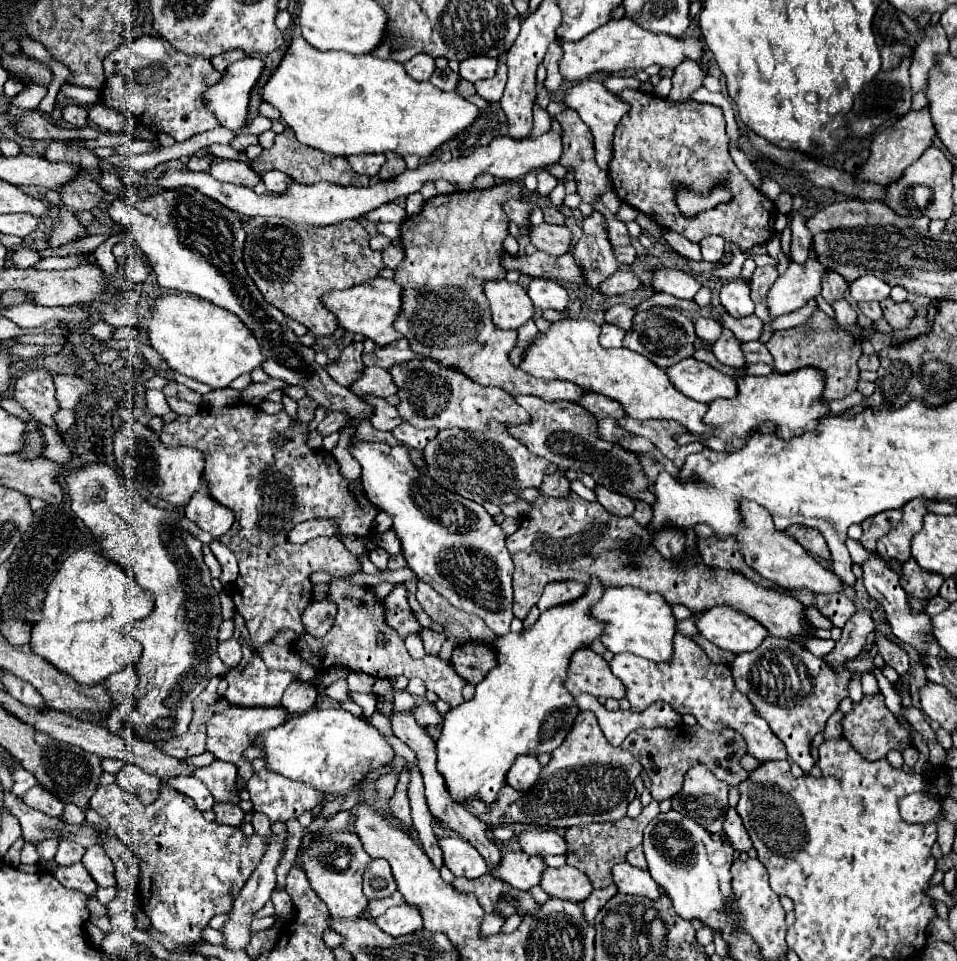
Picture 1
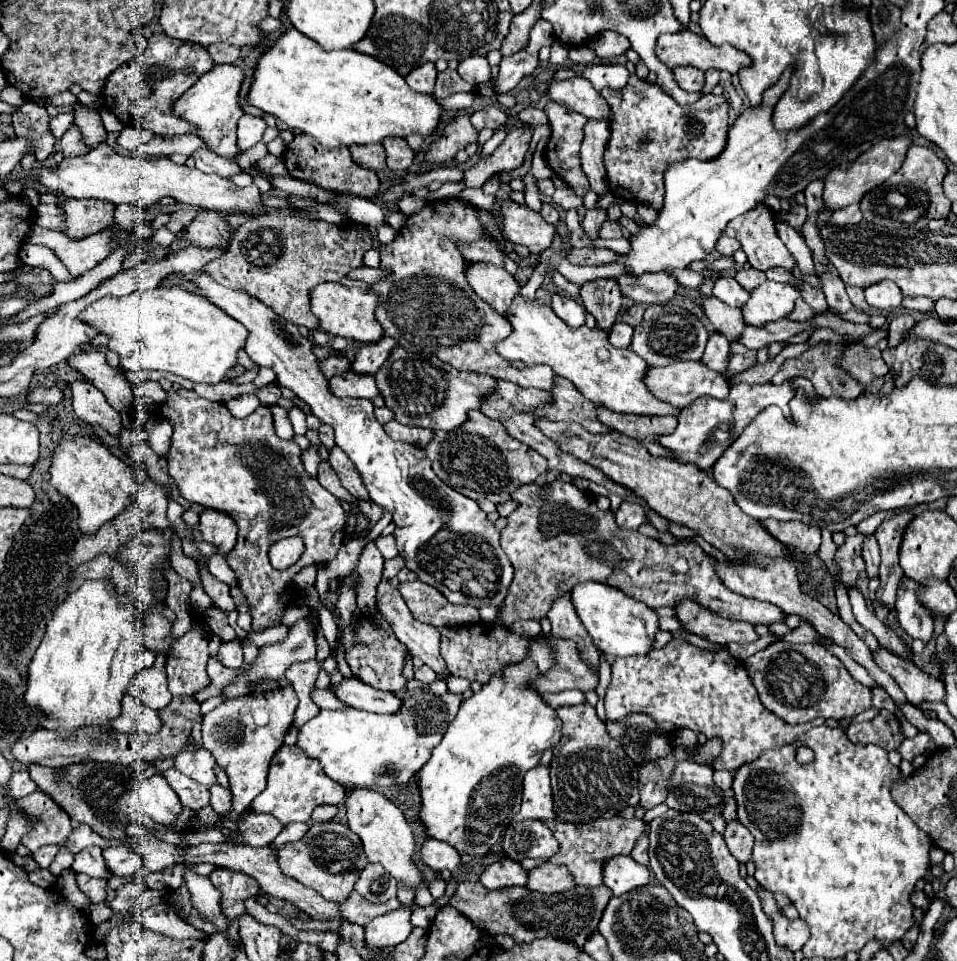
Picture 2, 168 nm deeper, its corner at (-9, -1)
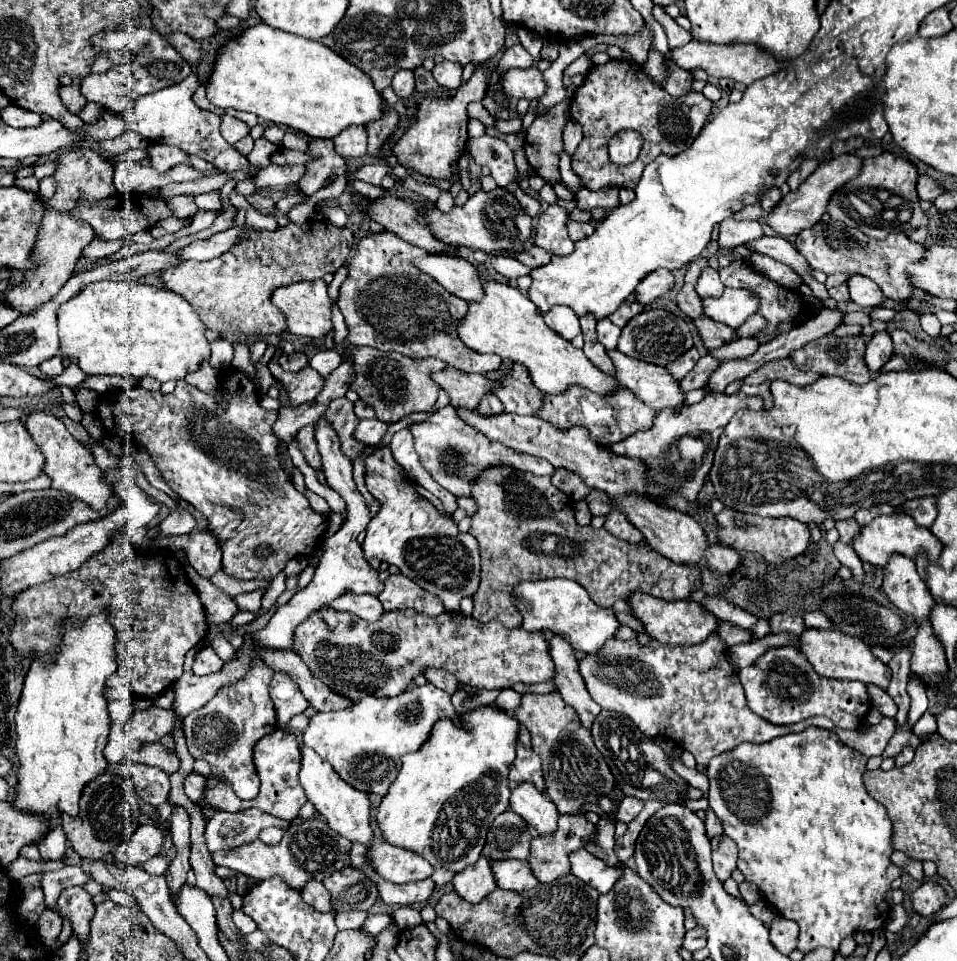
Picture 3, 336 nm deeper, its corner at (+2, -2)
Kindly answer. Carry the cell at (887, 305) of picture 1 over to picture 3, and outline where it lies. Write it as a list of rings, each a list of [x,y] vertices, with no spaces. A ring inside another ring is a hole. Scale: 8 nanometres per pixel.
[[[877,332],[871,342],[867,344],[867,350],[865,350],[865,364],[867,368],[877,374],[883,364],[889,362],[889,358],[893,356],[893,342],[891,342],[891,336],[889,332]]]

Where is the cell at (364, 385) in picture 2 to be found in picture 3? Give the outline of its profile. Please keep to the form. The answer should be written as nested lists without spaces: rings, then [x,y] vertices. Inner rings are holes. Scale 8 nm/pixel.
[[[269,362],[269,370],[283,384],[283,388],[287,392],[287,402],[281,402],[281,404],[289,406],[289,408],[313,400],[317,396],[319,388],[323,388],[323,384],[325,384],[325,380],[309,366],[305,366],[299,372],[285,372],[279,368],[277,362]]]

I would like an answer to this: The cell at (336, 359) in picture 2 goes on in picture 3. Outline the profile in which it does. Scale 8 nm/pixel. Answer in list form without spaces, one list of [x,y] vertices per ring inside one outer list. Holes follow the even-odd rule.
[[[293,352],[293,354],[281,354],[279,356],[279,366],[287,372],[299,372],[307,364],[309,364],[309,360],[303,352]]]

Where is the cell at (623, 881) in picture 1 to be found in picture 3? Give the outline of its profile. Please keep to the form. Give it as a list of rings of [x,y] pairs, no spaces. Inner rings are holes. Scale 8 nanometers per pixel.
[[[585,848],[571,852],[569,862],[571,862],[571,874],[581,878],[585,884],[593,886],[599,894],[607,894],[607,890],[611,890],[611,886],[621,876],[619,868],[609,868],[603,860],[589,854]]]

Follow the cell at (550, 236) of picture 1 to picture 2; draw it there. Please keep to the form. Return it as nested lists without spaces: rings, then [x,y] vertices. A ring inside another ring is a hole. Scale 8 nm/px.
[[[510,199],[502,201],[500,215],[502,215],[502,235],[508,241],[526,245],[530,247],[532,253],[542,253],[546,247],[550,247],[556,227],[546,223],[542,215]]]

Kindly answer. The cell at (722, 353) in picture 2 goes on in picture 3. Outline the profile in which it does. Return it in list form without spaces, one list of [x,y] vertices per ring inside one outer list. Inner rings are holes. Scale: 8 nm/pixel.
[[[691,348],[691,350],[685,352],[683,356],[671,360],[665,368],[667,368],[667,372],[671,372],[671,376],[673,376],[675,380],[681,380],[681,378],[695,366],[697,360],[699,360],[699,352],[697,352],[695,348]]]

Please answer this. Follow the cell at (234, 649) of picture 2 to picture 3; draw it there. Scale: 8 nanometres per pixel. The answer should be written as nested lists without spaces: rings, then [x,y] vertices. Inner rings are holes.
[[[201,648],[195,656],[195,662],[193,662],[193,672],[199,674],[199,676],[205,676],[205,674],[213,674],[213,672],[219,672],[223,668],[223,662],[219,660],[219,656],[215,656],[213,648]]]

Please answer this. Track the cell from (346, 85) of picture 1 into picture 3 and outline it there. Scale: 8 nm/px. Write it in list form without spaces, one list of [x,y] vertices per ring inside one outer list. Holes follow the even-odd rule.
[[[267,24],[249,26],[239,36],[231,38],[219,48],[205,88],[209,102],[223,110],[233,108],[241,112],[251,112],[273,124],[295,128],[307,134],[309,138],[333,138],[351,124],[365,126],[367,122],[377,120],[377,116],[383,114],[383,100],[379,92],[373,88],[367,76],[359,72],[353,64],[331,52],[321,42],[275,30]]]

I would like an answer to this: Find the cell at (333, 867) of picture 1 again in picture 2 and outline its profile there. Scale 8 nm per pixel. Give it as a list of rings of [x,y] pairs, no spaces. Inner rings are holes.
[[[328,821],[310,825],[308,833],[300,841],[278,849],[278,863],[282,865],[282,871],[286,871],[286,875],[318,891],[324,899],[344,903],[354,891],[354,883],[358,881],[362,867],[368,865],[368,859],[362,841],[356,833],[350,831],[348,825],[340,821]]]

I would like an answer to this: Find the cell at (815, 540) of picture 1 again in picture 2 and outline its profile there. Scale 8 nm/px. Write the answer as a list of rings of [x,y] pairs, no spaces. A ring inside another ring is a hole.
[[[762,521],[762,525],[766,525],[766,531],[770,531],[778,541],[782,541],[790,551],[794,551],[796,555],[804,555],[804,553],[816,553],[820,547],[820,531],[818,527],[806,525],[802,521]]]

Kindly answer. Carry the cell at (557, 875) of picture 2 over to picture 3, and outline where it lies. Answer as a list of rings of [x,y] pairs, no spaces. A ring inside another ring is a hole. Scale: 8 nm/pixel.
[[[489,860],[493,878],[497,888],[501,890],[531,890],[535,888],[535,876],[531,876],[531,868],[527,868],[527,862],[521,860]]]

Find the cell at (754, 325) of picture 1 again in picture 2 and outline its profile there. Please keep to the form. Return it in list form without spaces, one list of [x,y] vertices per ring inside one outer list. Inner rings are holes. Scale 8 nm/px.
[[[708,297],[702,303],[702,307],[704,307],[706,317],[714,325],[714,329],[724,333],[732,343],[740,339],[740,335],[746,329],[746,321],[744,321],[744,315],[740,309],[734,309],[716,297]]]

